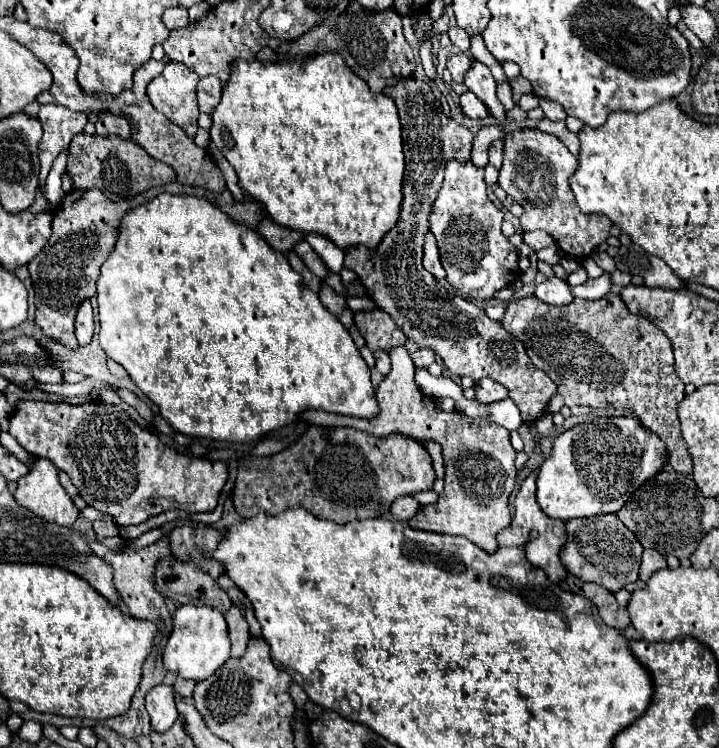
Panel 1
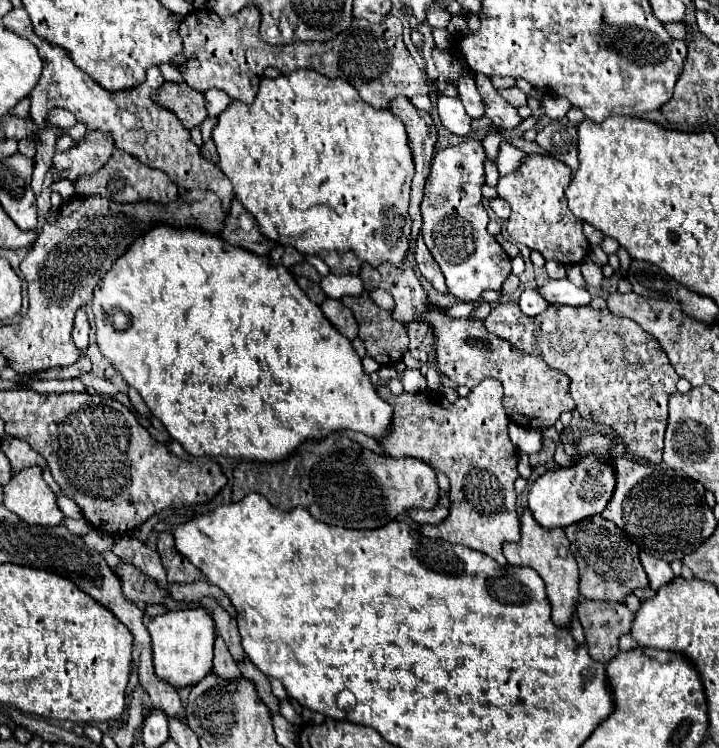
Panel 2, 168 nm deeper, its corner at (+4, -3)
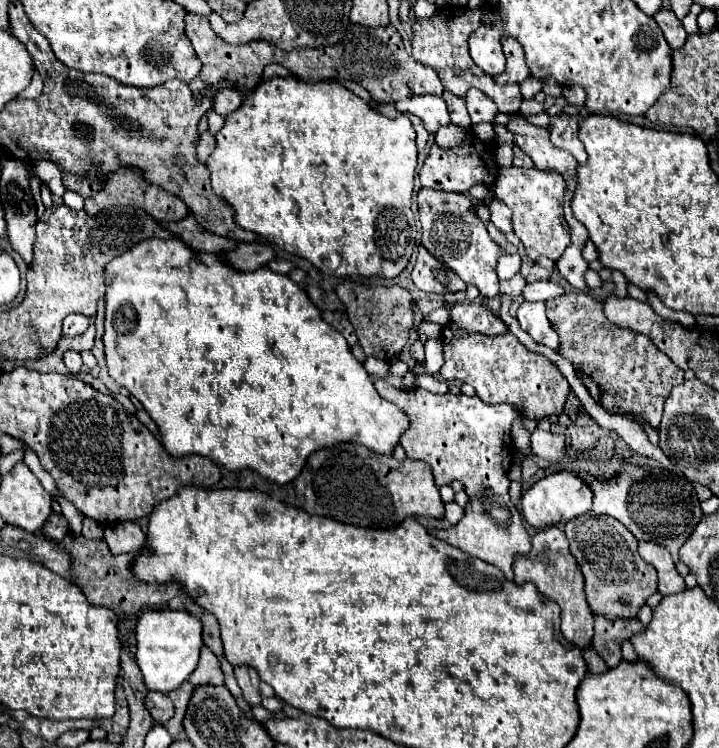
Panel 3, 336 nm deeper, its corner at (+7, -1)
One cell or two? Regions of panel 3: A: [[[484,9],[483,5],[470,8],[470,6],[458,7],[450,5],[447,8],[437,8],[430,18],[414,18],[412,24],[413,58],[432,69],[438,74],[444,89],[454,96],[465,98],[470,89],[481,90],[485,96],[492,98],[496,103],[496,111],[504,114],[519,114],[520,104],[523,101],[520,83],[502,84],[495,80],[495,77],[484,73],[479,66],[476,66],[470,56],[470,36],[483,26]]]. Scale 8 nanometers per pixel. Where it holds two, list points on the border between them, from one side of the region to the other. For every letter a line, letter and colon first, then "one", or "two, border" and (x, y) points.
A: one

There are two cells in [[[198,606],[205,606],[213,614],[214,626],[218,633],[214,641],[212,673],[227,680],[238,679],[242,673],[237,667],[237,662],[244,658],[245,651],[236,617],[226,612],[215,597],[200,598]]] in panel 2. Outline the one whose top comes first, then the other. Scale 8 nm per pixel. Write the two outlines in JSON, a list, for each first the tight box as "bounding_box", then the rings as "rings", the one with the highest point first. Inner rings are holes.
[{"bounding_box":[198,597,245,661],"rings":[[[215,597],[200,598],[198,606],[204,607],[213,614],[214,626],[216,626],[218,635],[223,637],[227,643],[229,652],[235,661],[240,661],[245,656],[241,635],[238,630],[237,619],[230,612],[221,606]]]},{"bounding_box":[212,635,242,680],"rings":[[[218,635],[214,641],[214,659],[212,673],[227,680],[236,680],[242,676],[237,661],[231,656],[223,637]]]}]

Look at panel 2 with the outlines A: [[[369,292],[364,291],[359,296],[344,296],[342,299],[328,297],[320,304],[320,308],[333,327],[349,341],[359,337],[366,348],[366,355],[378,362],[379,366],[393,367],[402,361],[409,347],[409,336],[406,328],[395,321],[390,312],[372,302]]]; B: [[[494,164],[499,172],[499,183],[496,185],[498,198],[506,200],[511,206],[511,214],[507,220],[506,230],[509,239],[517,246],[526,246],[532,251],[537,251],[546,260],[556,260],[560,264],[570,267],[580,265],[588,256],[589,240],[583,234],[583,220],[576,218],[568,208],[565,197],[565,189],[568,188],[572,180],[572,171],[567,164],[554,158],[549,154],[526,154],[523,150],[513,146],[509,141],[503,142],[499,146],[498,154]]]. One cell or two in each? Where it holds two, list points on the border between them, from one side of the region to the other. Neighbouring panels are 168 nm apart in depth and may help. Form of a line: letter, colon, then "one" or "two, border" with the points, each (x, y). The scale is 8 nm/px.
A: two, border (342, 299), (341, 302), (356, 319), (358, 336)
B: two, border (525, 153), (512, 171), (501, 176)

